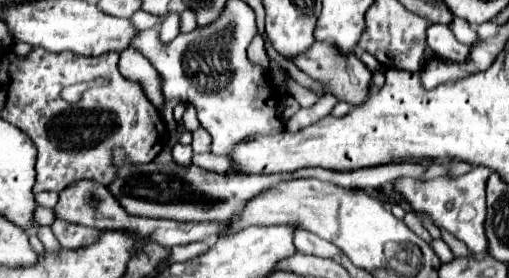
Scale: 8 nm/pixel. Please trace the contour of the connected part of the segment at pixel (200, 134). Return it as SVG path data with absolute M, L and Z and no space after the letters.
M198 128L192 136L194 136L192 148L194 148L194 152L196 152L196 154L210 152L210 134L208 134L204 128Z

